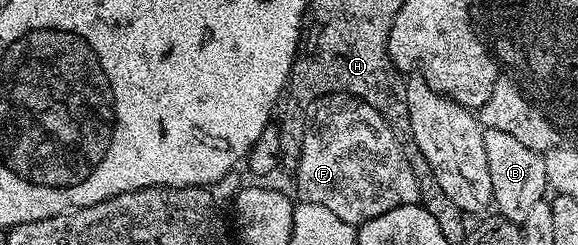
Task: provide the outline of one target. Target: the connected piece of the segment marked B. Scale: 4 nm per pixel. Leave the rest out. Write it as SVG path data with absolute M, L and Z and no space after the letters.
M484 128L485 163L489 163L489 179L493 183L491 200L498 216L521 223L532 206L545 197L549 186L545 175L543 153L530 150L508 132Z

